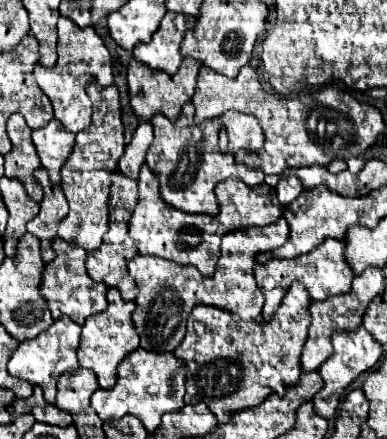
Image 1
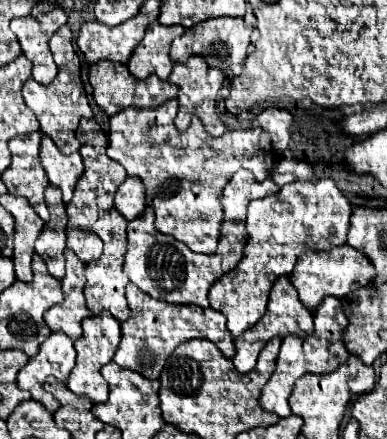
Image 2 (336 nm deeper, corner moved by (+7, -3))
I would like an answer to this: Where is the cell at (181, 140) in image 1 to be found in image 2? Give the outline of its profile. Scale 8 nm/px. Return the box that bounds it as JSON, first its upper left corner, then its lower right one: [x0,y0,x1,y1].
[106,109,270,255]

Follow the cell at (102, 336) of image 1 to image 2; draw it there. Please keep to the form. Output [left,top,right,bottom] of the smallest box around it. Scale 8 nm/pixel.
[66,311,120,403]

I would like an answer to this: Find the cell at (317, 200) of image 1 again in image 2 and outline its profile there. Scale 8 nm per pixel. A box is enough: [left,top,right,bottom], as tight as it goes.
[208,179,352,337]

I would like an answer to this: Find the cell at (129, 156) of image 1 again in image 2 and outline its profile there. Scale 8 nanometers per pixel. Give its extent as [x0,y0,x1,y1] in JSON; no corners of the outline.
[114,177,146,219]

